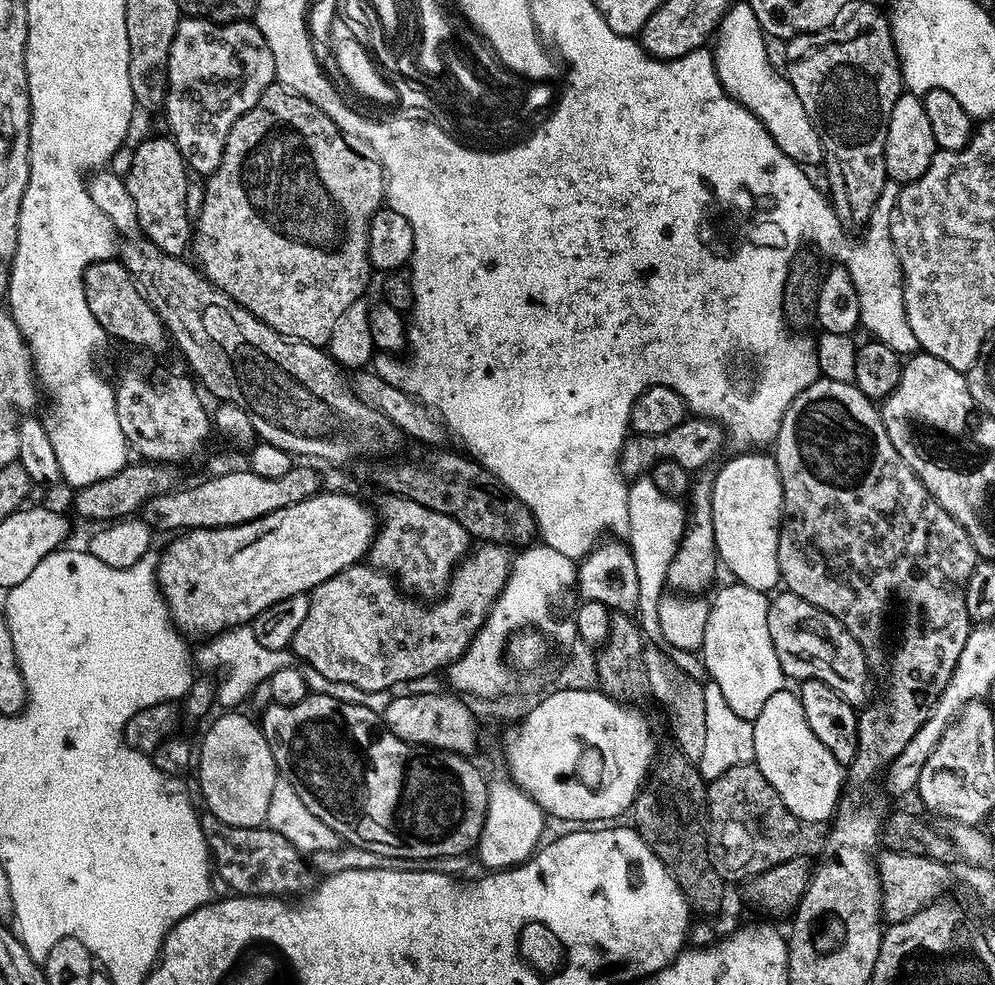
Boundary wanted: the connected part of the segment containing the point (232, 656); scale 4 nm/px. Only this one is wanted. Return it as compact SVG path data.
M251 625L228 628L214 637L209 637L199 650L195 651L195 663L206 670L224 670L225 678L217 685L217 703L232 710L245 702L259 685L267 683L275 671L291 667L294 657L289 649L271 650L258 642Z

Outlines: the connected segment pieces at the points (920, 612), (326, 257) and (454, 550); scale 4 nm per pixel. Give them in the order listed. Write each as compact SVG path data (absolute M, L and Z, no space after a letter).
M825 378L815 380L786 410L780 423L780 429L774 441L775 468L782 478L782 519L780 522L780 541L778 542L778 566L783 587L789 592L798 594L798 598L806 598L814 606L826 610L862 646L864 657L868 663L868 671L874 681L875 695L866 706L859 709L856 717L856 733L858 744L851 764L846 768L846 784L850 788L864 788L871 780L876 780L887 773L888 768L906 750L906 742L918 734L921 726L928 721L932 709L936 706L946 682L950 682L950 674L958 662L958 654L962 654L962 646L966 646L966 638L970 631L970 621L966 610L966 586L970 574L978 559L975 546L966 530L933 498L930 490L914 474L914 470L898 450L894 450L894 442L890 442L890 434L886 434L886 426L880 417L879 407L855 383L832 381Z
M273 82L264 91L262 98L258 98L256 105L246 114L242 114L238 122L234 122L226 138L222 162L218 162L218 170L214 170L211 176L207 177L202 214L198 214L194 222L190 248L193 253L196 251L195 263L199 271L208 277L215 288L222 289L226 295L234 298L234 302L250 310L250 314L269 324L275 332L281 332L293 340L301 340L304 344L327 345L330 330L334 330L334 322L338 322L338 317L365 295L368 279L374 276L372 263L368 261L368 231L374 214L385 203L384 170L380 167L379 160L369 158L363 151L355 152L351 146L353 147L349 137L340 132L338 126L334 126L334 122L330 122L330 118L326 118L326 114L318 110L318 106L306 102L306 98L294 94L283 84Z
M392 494L384 499L388 500L381 502L380 512L378 508L378 527L376 536L372 539L372 546L366 553L367 559L372 567L395 577L409 593L420 598L439 597L447 589L448 581L451 580L452 573L456 571L460 561L470 551L468 531L458 522L454 522L454 518L446 514L438 514L438 510L430 510L418 502L407 500L404 496Z

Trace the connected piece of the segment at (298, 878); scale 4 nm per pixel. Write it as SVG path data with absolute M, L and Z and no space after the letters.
M211 814L201 815L200 825L204 837L208 839L208 850L215 875L219 879L221 876L233 888L229 889L241 897L292 898L297 894L311 892L317 883L317 873L306 859L305 853L270 827L235 828L216 820Z

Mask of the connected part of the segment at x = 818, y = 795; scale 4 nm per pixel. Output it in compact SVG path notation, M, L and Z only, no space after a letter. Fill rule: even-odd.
M788 688L775 693L753 720L752 729L754 763L774 786L786 808L802 824L827 823L839 805L844 770L830 750L815 737L799 695Z

